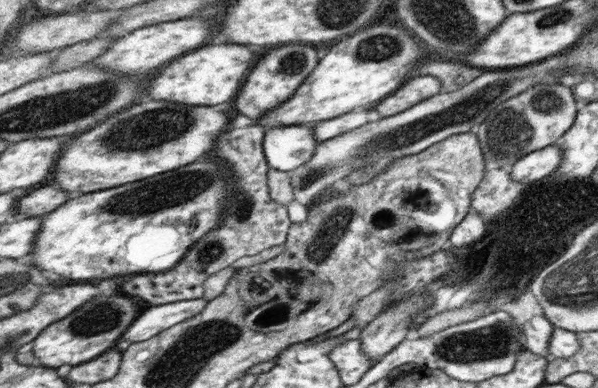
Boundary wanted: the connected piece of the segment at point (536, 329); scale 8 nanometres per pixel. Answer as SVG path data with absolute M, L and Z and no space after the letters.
M533 317L530 321L522 325L522 335L525 337L524 349L531 354L536 354L547 363L551 362L554 357L549 354L548 346L554 327L546 319Z

